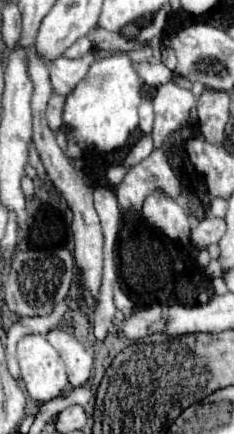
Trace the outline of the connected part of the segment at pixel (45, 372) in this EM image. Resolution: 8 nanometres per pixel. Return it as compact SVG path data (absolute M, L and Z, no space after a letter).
M24 335L16 347L16 359L28 395L38 401L50 401L68 385L64 363L44 335Z

